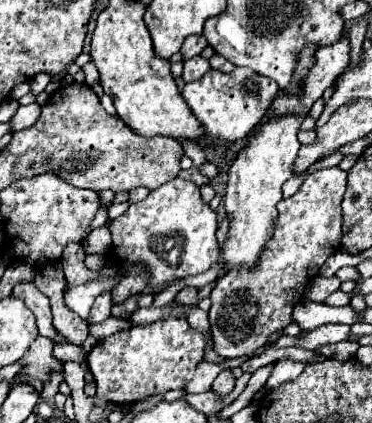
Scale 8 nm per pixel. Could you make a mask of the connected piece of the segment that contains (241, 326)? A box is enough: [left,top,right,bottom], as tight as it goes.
[208,168,348,358]

